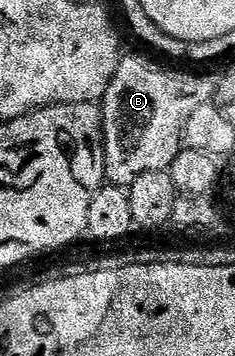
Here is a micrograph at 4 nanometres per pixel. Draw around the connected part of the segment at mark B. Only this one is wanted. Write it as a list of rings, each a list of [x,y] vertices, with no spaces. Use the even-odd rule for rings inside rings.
[[[126,56],[119,59],[116,74],[108,82],[106,92],[100,101],[102,114],[102,135],[100,137],[100,155],[106,165],[106,180],[114,186],[129,186],[140,174],[165,172],[173,160],[184,148],[182,131],[188,118],[206,88],[205,75],[193,76],[190,72],[173,72],[170,68],[161,68],[153,64],[146,56]]]

